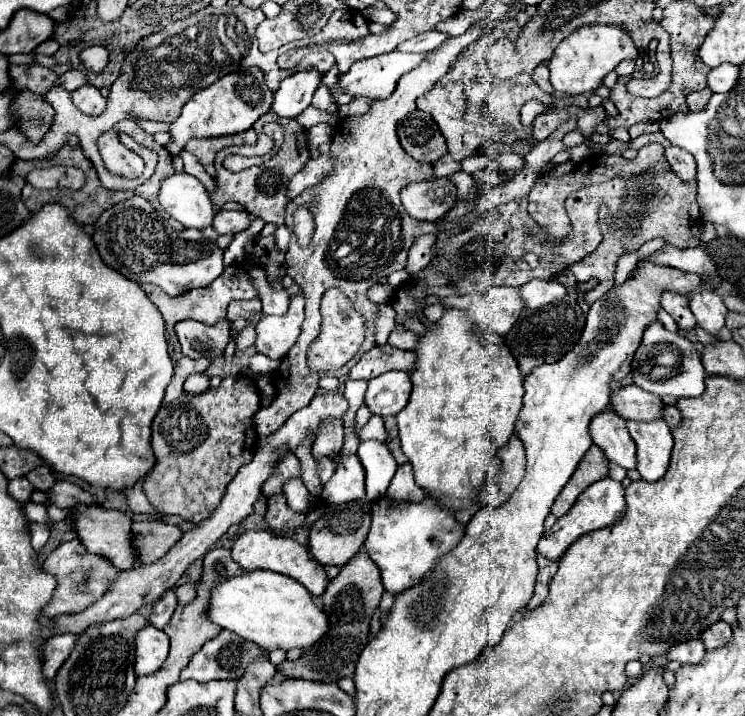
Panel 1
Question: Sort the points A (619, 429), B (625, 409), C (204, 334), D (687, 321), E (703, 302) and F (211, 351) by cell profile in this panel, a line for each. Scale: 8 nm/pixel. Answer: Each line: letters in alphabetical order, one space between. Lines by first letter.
A
B
C F
D
E

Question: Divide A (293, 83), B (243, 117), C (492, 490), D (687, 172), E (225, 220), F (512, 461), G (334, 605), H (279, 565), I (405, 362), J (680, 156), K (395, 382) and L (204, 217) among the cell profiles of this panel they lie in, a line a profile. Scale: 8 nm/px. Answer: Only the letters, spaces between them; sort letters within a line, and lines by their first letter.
A
B
C F
D J
E
G
H
I
K
L

